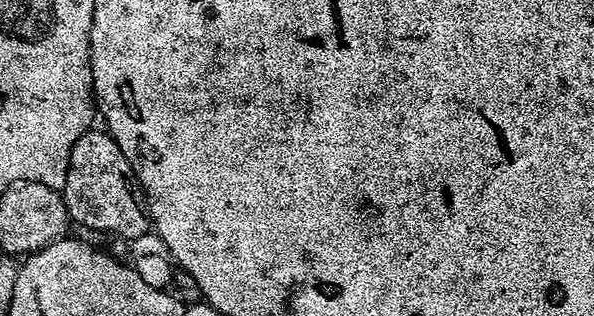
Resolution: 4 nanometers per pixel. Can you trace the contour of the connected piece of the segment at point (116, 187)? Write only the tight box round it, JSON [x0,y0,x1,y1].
[60,127,152,243]

